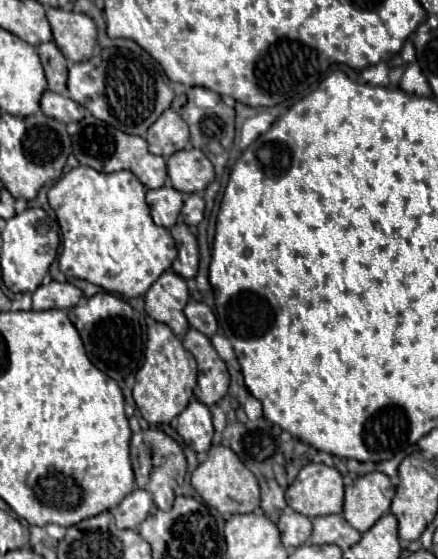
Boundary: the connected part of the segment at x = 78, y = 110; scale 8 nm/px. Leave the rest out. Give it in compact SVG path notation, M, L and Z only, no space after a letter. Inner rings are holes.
M47 90L41 98L41 110L49 116L49 118L57 118L59 122L79 122L85 116L85 108L77 102L73 102L69 96L65 94L57 94Z

